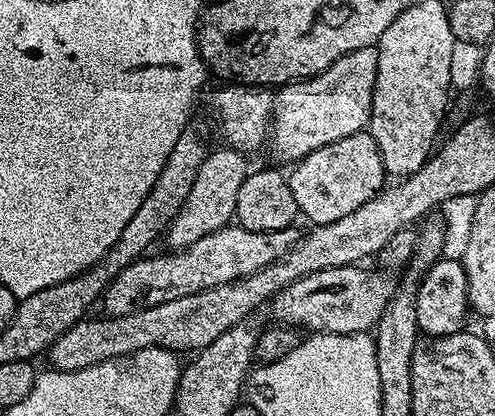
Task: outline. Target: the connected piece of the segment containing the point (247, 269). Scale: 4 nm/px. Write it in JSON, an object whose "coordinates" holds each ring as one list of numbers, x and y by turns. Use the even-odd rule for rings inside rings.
{"coordinates":[[228,225,201,237,201,241,193,241,193,245,172,250,172,255,148,254,117,273,101,298,102,314,109,319,125,317,134,311,165,305,165,301,177,301,177,297,189,297,189,293,201,293,201,289,244,279,249,273,257,273,257,269,265,269,265,265,273,265,294,249,301,238,297,228,292,225,280,231,254,231]]}

